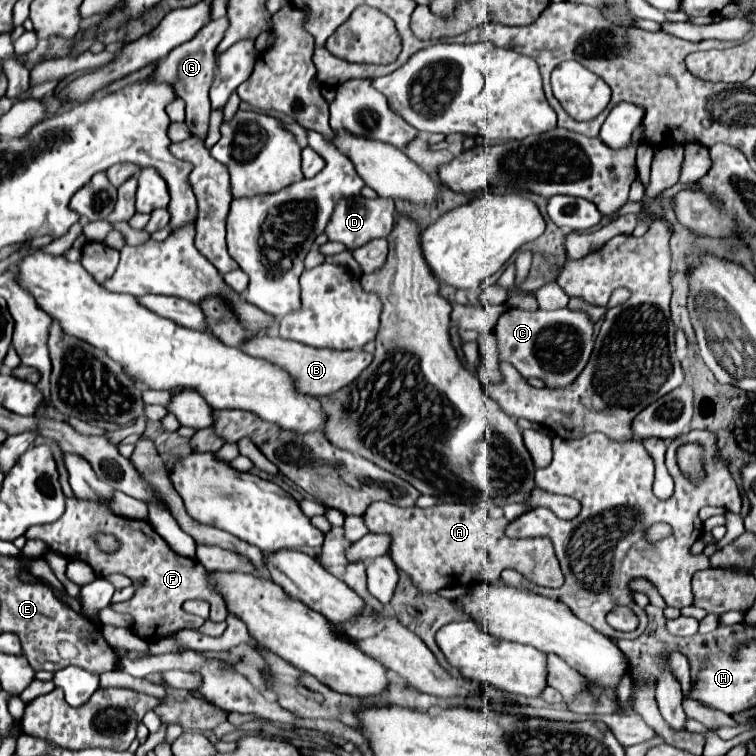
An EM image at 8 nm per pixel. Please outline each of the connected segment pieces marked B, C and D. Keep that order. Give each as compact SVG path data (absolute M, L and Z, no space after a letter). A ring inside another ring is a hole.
M266 334L252 336L248 342L244 342L242 350L254 358L264 358L266 362L280 366L294 380L296 390L300 390L302 394L312 394L312 396L332 394L332 392L348 386L372 362L372 354L368 354L364 350L338 352L338 350L326 350L326 348L312 348L312 346L300 344L300 342L282 340L282 338L274 338L274 336L266 336Z
M510 308L500 316L492 334L498 344L498 362L512 364L522 378L540 378L548 388L564 388L576 380L576 376L586 366L594 338L592 338L592 322L584 312L572 312L568 308L562 310L520 310Z
M358 194L358 196L342 198L340 202L336 202L336 210L332 212L326 226L326 236L328 240L346 244L348 250L354 250L376 238L386 238L392 230L392 220L394 220L394 200L392 198L378 196L368 204L368 200Z

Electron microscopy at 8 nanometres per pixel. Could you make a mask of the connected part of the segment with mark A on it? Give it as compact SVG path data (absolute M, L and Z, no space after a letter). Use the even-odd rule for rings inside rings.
M374 502L364 514L366 526L370 532L392 534L390 558L398 568L402 568L412 582L422 592L438 592L446 586L472 586L476 582L496 582L504 568L512 568L522 576L530 578L538 586L560 588L564 584L564 576L560 572L560 564L556 560L550 538L526 538L514 540L504 534L506 520L490 518L490 514L480 504L436 504L432 508L398 508L388 502Z

